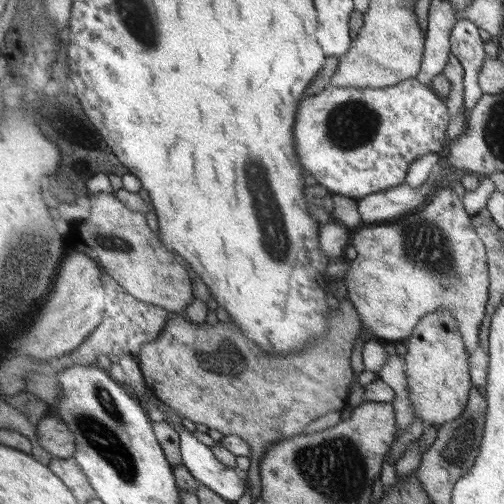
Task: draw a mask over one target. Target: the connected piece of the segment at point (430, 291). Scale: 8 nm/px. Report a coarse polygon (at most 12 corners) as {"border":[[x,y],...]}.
{"border":[[442,185],[416,216],[356,233],[358,335],[408,339],[446,308],[468,355],[487,249]]}

